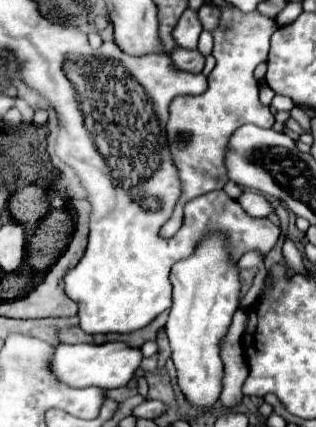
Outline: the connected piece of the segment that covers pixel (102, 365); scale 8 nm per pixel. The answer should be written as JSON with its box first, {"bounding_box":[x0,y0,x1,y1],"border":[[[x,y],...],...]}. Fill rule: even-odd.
{"bounding_box":[52,342,142,388],"border":[[[106,342],[106,344],[58,344],[56,354],[52,358],[52,372],[58,380],[84,388],[84,386],[100,386],[100,388],[122,388],[126,386],[142,362],[142,352],[138,348],[130,348],[124,342]]]}

